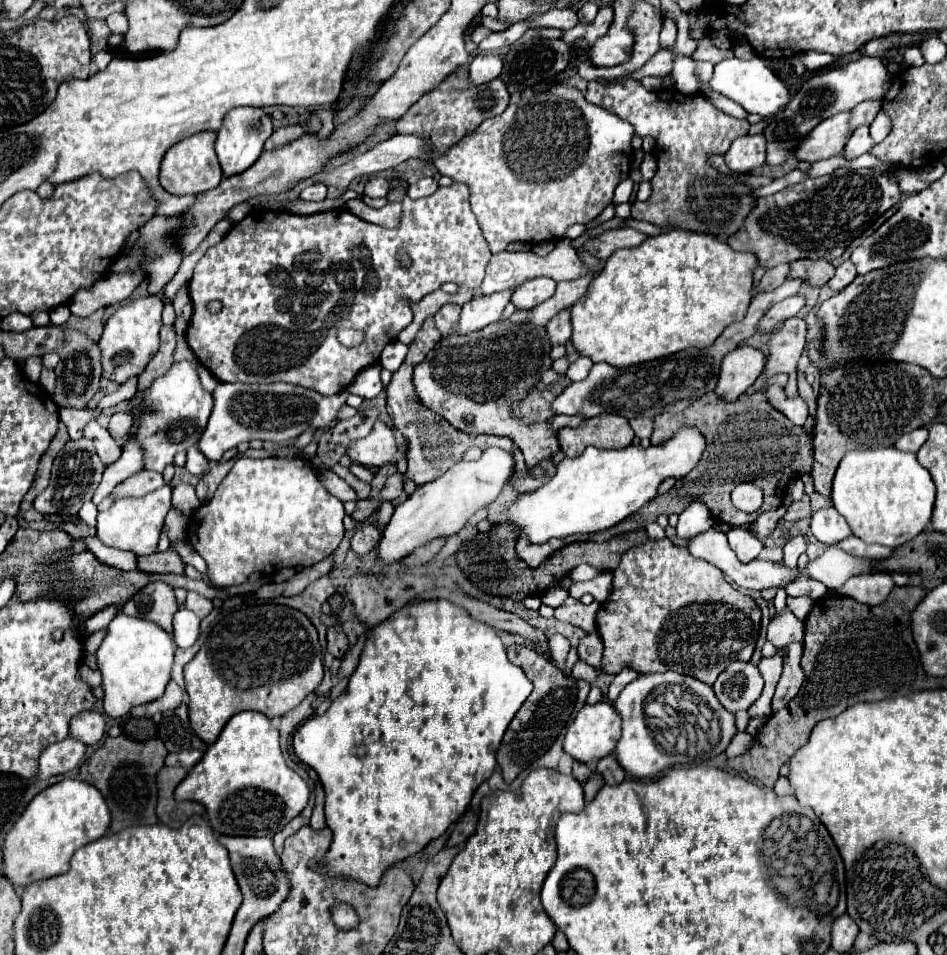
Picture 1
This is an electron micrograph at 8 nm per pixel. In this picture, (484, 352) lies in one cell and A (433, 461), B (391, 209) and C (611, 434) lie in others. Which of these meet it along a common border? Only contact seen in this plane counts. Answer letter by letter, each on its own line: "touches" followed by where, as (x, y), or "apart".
A: touches (441, 415)
B: apart
C: touches (557, 440)

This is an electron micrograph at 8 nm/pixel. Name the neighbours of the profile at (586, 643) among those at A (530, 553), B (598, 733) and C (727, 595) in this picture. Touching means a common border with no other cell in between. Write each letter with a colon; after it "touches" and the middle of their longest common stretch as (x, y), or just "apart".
A: apart
B: apart
C: touches (602, 649)

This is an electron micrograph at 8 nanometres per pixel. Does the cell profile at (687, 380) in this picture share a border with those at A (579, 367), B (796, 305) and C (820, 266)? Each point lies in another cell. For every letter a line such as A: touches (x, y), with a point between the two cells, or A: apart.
A: touches (585, 376)
B: touches (773, 305)
C: touches (797, 277)

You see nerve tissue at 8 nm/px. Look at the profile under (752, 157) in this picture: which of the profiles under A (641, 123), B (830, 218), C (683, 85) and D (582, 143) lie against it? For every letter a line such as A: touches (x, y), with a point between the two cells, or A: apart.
A: touches (733, 140)
B: apart
C: apart
D: apart

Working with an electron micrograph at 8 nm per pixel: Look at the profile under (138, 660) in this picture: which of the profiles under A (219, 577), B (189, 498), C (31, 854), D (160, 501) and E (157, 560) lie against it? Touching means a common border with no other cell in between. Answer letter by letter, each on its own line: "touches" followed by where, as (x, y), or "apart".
A: apart
B: apart
C: apart
D: apart
E: apart

